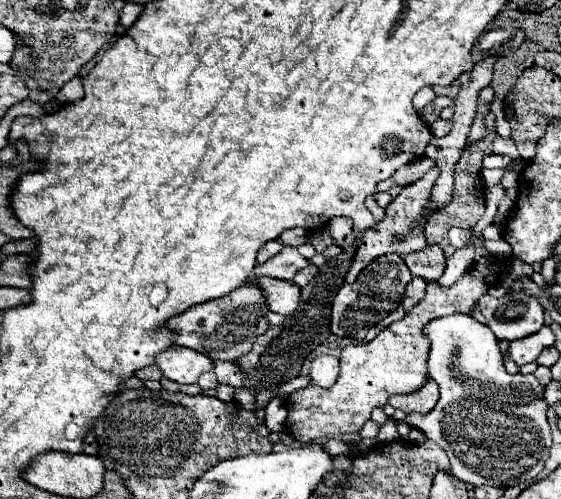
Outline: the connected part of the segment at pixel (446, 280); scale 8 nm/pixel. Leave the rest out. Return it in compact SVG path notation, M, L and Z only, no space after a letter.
M471 243L457 249L451 257L447 257L447 269L445 269L443 277L439 279L439 283L443 283L443 285L455 283L465 273L465 269L471 267L473 257L475 257L475 247Z

